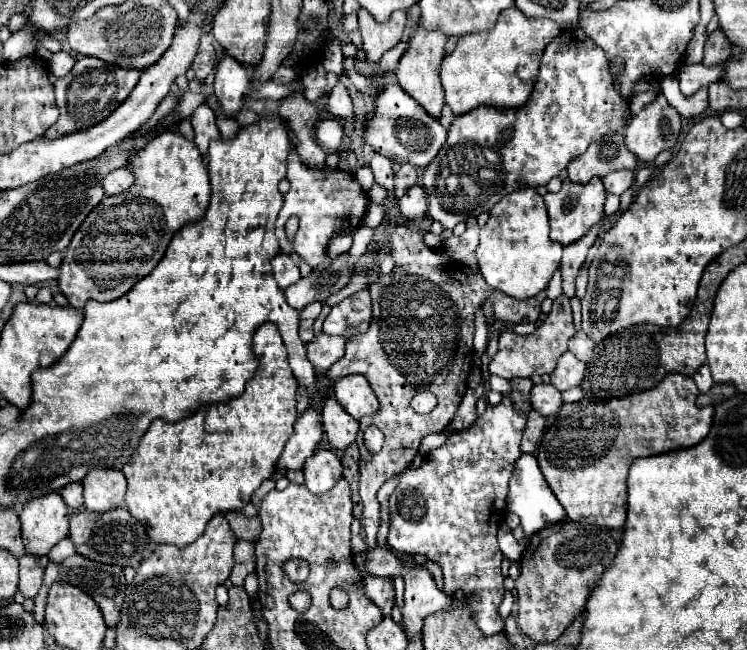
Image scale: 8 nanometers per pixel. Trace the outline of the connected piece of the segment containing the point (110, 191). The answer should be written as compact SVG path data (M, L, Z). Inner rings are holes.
M116 169L102 179L106 195L118 195L134 185L134 173L130 169Z

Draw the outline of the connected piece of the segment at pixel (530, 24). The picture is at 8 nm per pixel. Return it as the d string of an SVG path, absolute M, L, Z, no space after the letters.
M506 9L490 31L460 37L456 49L440 63L446 105L454 115L482 105L500 109L522 107L534 89L542 51L558 33L558 25L550 19L528 19L518 9Z

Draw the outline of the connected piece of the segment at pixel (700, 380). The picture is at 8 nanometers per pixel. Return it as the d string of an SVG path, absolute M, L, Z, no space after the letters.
M702 365L698 371L696 371L696 375L692 377L694 381L696 381L696 385L698 385L698 389L700 389L700 393L706 393L710 387L712 387L712 375L710 375L710 367L708 365Z

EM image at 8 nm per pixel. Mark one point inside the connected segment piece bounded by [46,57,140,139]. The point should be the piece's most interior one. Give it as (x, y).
(81, 96)

